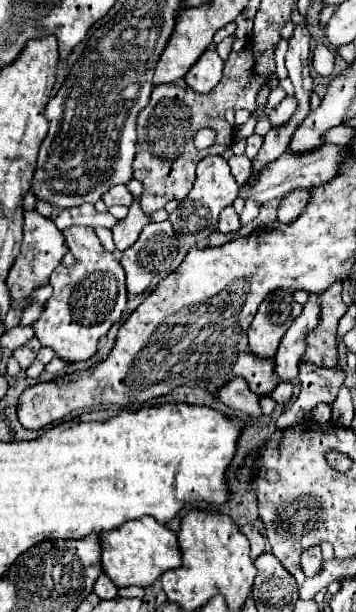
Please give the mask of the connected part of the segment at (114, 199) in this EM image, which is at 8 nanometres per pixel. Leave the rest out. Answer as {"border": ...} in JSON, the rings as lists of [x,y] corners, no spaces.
{"border":[[[117,185],[117,187],[111,187],[105,193],[105,197],[101,197],[101,199],[107,207],[111,207],[111,205],[127,205],[129,207],[131,201],[133,201],[133,195],[127,191],[125,185]]]}

